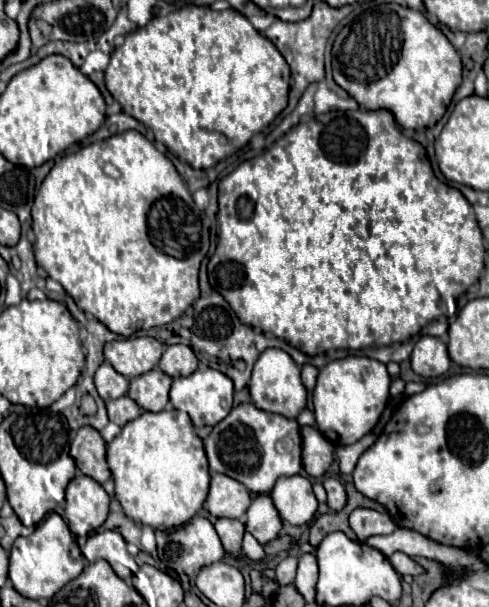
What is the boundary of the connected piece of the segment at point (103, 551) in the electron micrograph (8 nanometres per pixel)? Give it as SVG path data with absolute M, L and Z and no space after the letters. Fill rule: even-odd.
M112 530L96 532L94 536L90 536L81 551L88 562L96 562L100 558L106 560L110 566L114 566L116 574L124 580L130 580L130 576L134 576L138 570L134 558L126 548L124 538Z

